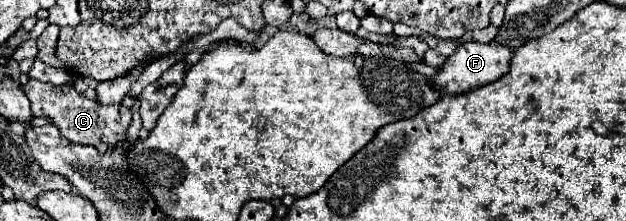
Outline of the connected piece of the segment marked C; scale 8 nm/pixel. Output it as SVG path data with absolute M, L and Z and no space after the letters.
M30 79L26 85L22 85L24 95L30 99L32 103L32 113L38 115L46 115L52 117L56 127L60 129L60 133L72 141L72 143L80 143L80 145L98 145L98 143L106 143L106 145L116 145L120 141L126 139L126 129L132 123L132 111L124 105L108 105L102 107L96 101L86 99L82 93L78 93L74 87L54 87L50 83L42 83L36 79Z

